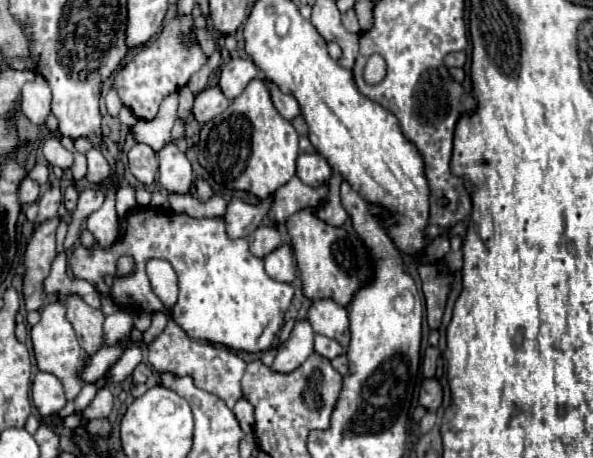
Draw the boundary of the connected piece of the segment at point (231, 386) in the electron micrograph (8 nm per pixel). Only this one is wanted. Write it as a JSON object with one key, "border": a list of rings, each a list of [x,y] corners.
{"border":[[[169,319],[169,325],[165,327],[163,333],[159,333],[149,345],[149,365],[157,371],[169,371],[169,373],[177,373],[177,375],[191,375],[195,385],[207,393],[217,395],[219,399],[225,401],[225,405],[229,409],[233,409],[233,405],[237,403],[237,399],[243,397],[241,391],[241,377],[245,373],[247,363],[235,355],[231,349],[223,347],[223,345],[213,345],[213,343],[201,343],[195,341],[191,337],[187,337],[187,333]]]}

